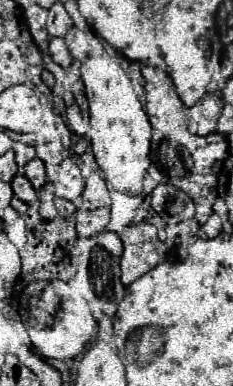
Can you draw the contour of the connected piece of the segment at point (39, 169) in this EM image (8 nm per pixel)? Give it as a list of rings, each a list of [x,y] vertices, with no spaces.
[[[32,158],[28,164],[22,166],[22,174],[32,182],[32,186],[38,190],[46,182],[46,168],[38,158]]]

